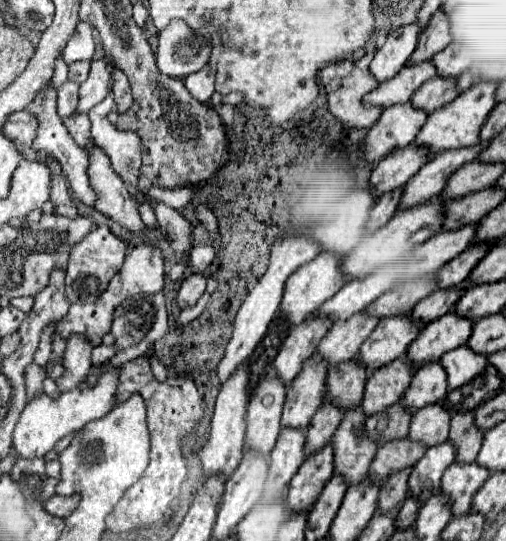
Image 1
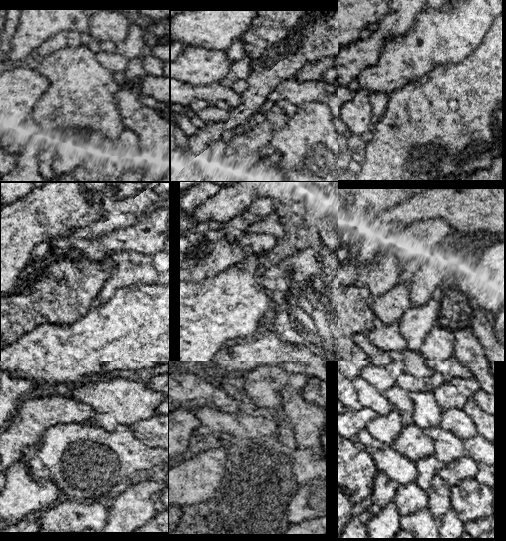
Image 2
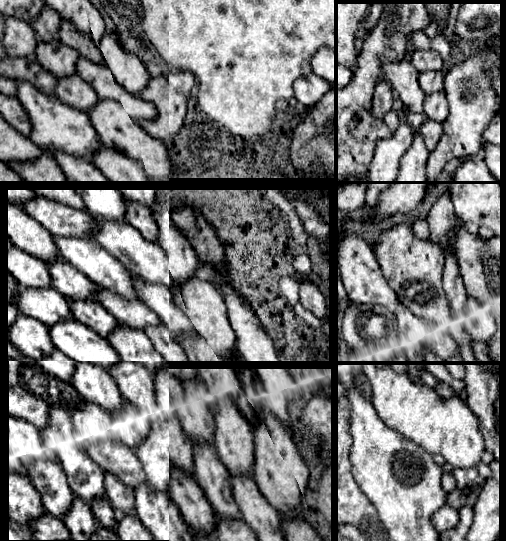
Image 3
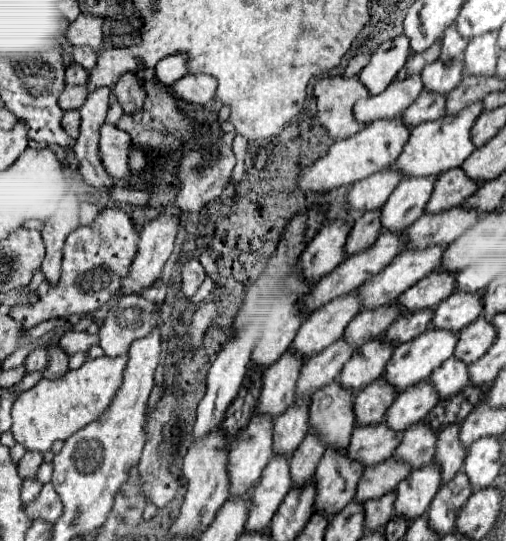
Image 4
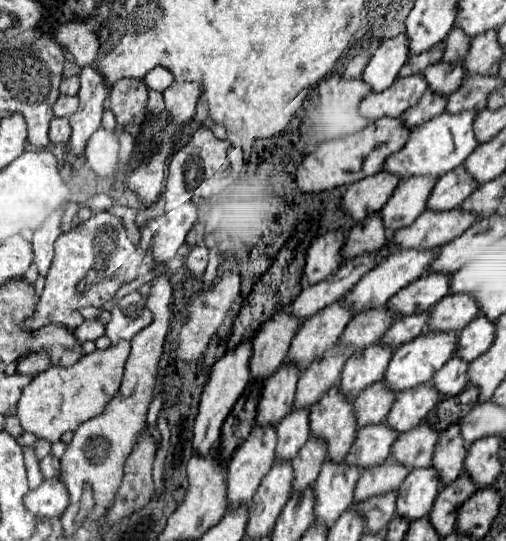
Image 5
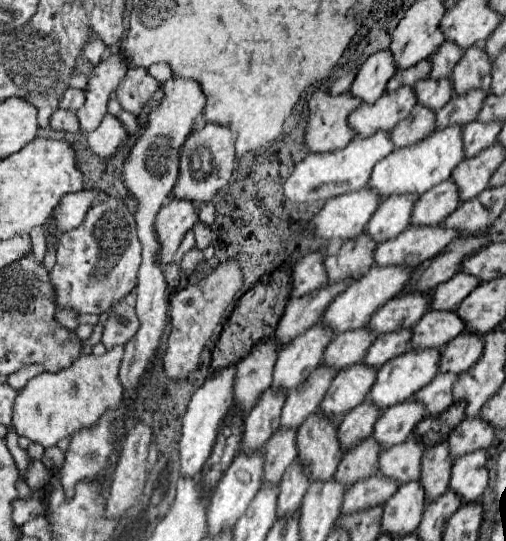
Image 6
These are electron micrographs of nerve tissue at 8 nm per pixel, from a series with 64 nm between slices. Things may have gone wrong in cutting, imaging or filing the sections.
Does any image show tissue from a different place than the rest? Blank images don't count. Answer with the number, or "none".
2

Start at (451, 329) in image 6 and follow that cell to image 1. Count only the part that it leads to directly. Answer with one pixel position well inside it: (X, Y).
(488, 299)

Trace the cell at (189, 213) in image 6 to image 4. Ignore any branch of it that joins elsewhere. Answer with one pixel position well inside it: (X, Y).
(157, 241)

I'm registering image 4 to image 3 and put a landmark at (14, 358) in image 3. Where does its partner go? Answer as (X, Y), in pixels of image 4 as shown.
(500, 358)

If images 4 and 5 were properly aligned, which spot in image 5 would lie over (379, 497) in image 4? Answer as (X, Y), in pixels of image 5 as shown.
(386, 490)

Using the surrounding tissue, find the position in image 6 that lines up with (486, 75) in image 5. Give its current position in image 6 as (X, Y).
(479, 82)

